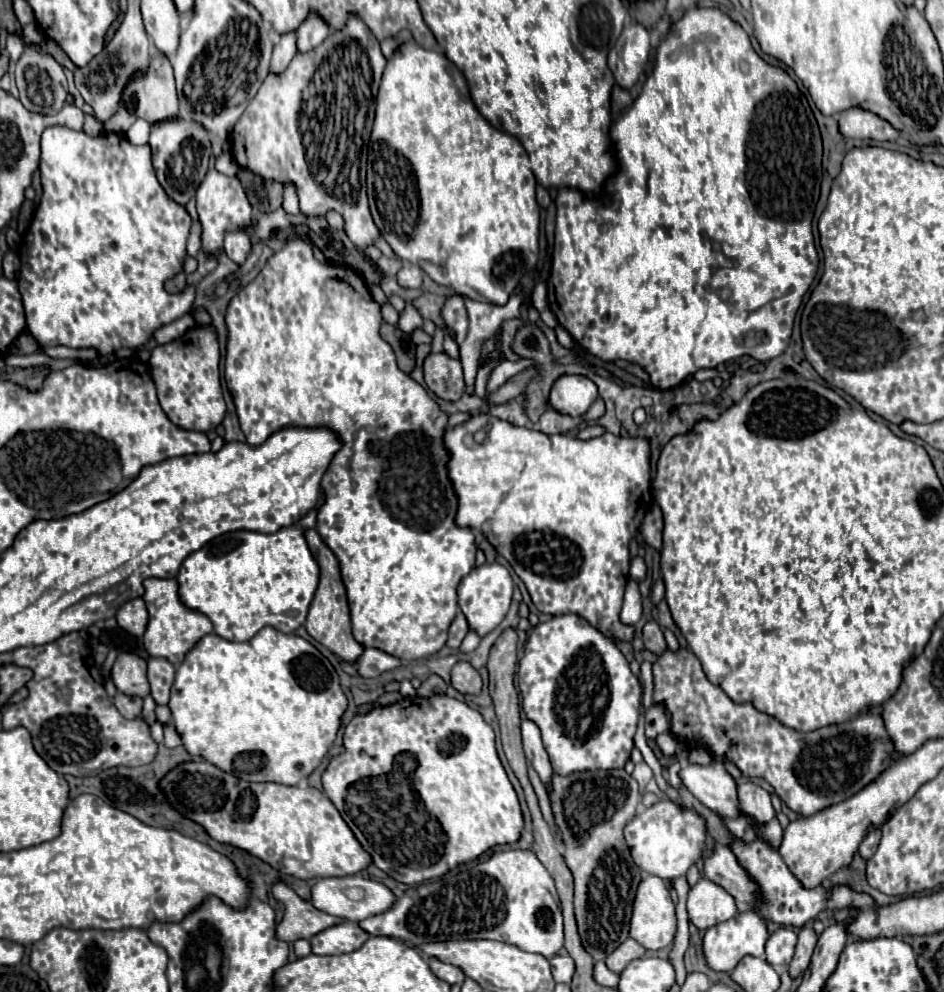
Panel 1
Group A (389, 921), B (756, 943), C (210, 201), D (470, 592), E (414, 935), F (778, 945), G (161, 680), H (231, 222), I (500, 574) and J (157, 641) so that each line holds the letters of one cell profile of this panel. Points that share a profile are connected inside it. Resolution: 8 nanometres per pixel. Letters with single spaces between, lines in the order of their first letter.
A E
B
C H
D I
F
G
J

